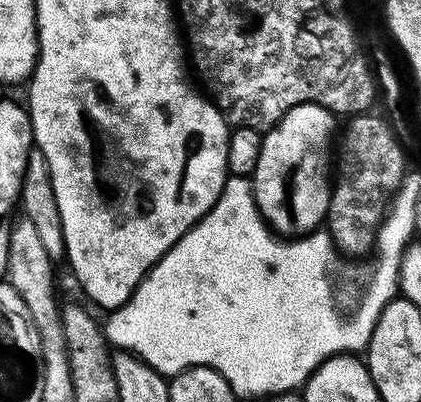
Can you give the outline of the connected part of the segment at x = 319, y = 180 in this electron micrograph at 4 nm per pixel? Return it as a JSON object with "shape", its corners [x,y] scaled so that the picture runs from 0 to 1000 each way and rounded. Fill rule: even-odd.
{"shape":[[[705,261],[625,338],[599,458],[613,530],[653,582],[724,585],[772,552],[789,468],[793,301],[796,284],[765,261]]]}

